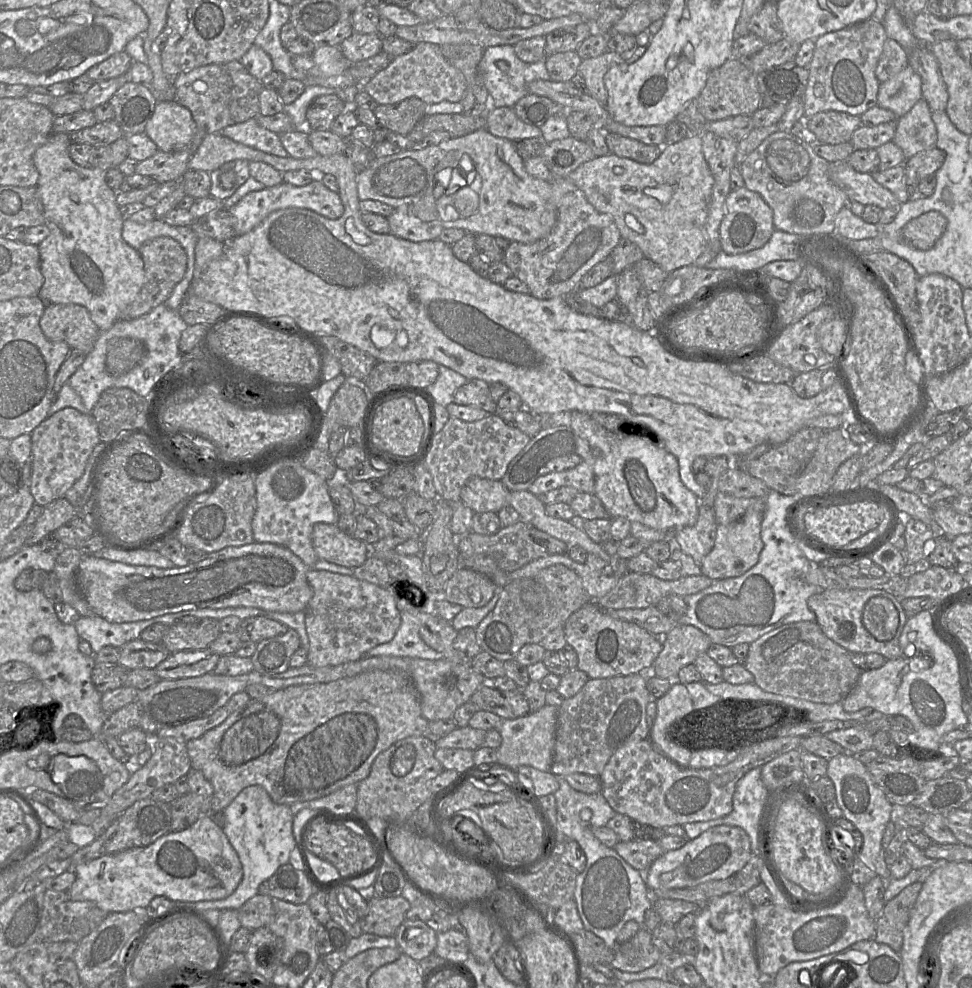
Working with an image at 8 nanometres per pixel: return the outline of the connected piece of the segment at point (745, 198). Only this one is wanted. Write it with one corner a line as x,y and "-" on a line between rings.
745,186
732,190
725,201
725,213
720,224
721,248
728,254
741,254
765,245
774,228
773,211
763,197

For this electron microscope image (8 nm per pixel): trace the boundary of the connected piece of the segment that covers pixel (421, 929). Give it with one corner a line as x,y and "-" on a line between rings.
405,919
395,938
400,951
416,961
432,954
437,944
437,933
423,921

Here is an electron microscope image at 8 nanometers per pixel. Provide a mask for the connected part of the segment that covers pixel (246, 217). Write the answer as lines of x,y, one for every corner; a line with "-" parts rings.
319,179
300,187
282,182
274,187
249,192
229,209
236,219
235,235
251,231
272,212
286,208
309,209
329,219
338,219
344,213
339,194
328,189

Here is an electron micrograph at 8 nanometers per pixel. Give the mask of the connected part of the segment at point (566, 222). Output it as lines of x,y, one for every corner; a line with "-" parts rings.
553,177
553,179
550,181
551,191
552,191
552,199
553,199
553,205
556,207
556,214
557,214
557,221
551,232
546,235
544,238
537,240
533,243
520,243
520,242
510,242
507,250
504,254
504,263
511,269
513,276
517,277
519,280
524,282
529,290
530,294
538,299
551,299
554,297
565,297
566,295
569,295
573,291
575,291
583,278
583,276
596,264
607,258
612,250
617,246
618,242
621,239
620,231
613,219
613,217
610,214
601,213
597,211
586,199
584,193
576,186
574,185
570,180
563,177

